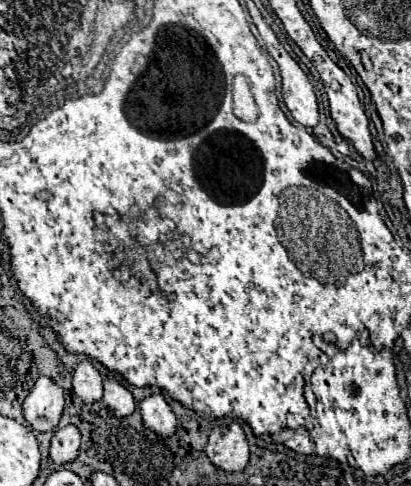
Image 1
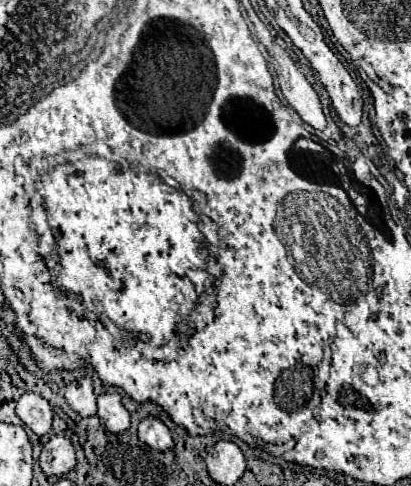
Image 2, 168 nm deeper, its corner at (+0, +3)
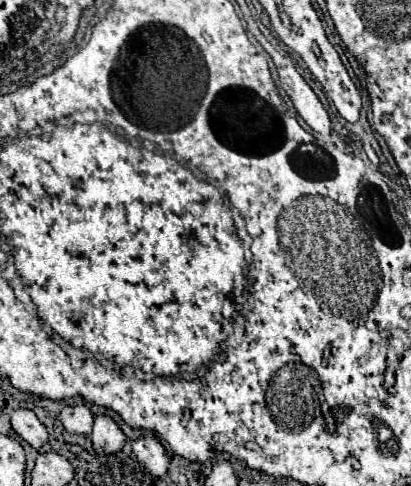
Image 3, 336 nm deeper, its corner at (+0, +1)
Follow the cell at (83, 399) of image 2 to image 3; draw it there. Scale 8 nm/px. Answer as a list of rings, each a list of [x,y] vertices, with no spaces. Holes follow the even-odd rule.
[[[83,401],[67,403],[59,417],[61,417],[65,431],[73,433],[73,435],[89,435],[91,427],[93,427],[93,413],[89,411],[89,407]]]

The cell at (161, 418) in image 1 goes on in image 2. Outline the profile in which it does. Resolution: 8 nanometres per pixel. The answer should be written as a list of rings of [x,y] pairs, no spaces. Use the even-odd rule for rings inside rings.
[[[147,415],[145,419],[141,419],[141,423],[139,423],[139,437],[151,449],[157,449],[157,451],[169,451],[169,449],[173,449],[171,431],[157,417]]]

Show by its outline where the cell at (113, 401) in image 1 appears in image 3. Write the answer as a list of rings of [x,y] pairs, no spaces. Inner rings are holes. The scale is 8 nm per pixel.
[[[97,415],[91,441],[93,441],[93,449],[99,455],[113,455],[123,449],[125,435],[109,415]]]

